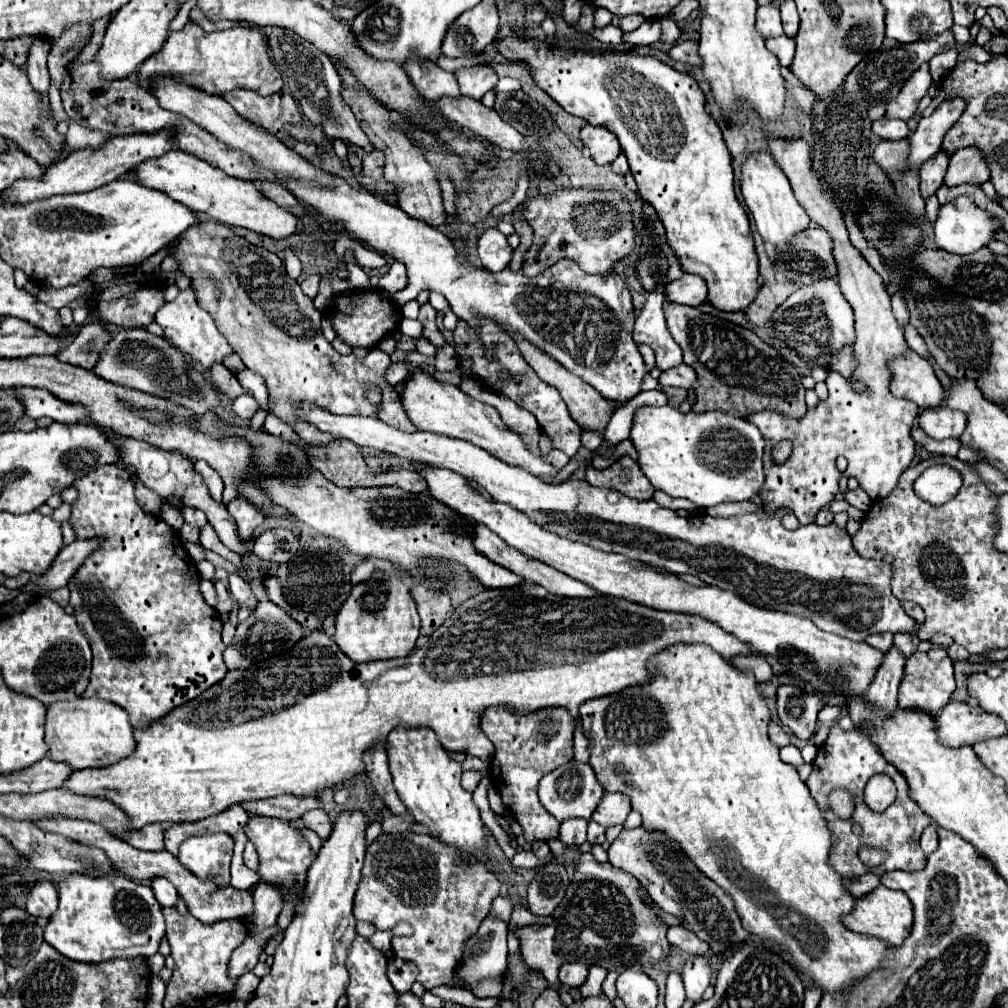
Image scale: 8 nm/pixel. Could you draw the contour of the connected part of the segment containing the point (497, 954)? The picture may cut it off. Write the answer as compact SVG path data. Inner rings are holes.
M488 915L478 933L468 939L464 947L462 967L458 969L458 977L464 983L476 983L490 977L502 977L506 971L506 935L508 923L500 917Z

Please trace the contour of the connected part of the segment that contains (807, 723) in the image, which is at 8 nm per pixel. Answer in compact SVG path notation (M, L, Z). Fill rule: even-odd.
M796 685L778 687L778 719L798 739L810 739L816 729L816 715L826 707L822 693L806 693Z

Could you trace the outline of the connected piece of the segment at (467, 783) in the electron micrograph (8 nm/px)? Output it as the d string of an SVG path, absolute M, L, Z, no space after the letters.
M476 769L464 771L464 773L462 773L462 787L472 793L472 791L478 787L480 779L482 779L482 773L480 773L480 771L476 771Z

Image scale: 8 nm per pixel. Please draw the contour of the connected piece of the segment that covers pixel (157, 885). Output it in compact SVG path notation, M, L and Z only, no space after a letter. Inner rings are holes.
M154 877L152 879L152 891L154 891L158 903L162 903L162 907L174 907L176 905L178 891L166 877Z

